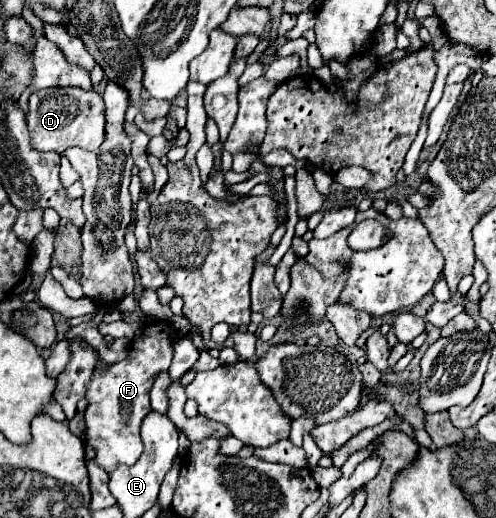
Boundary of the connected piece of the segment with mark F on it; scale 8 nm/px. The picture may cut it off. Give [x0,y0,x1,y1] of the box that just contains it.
[85,321,177,471]

